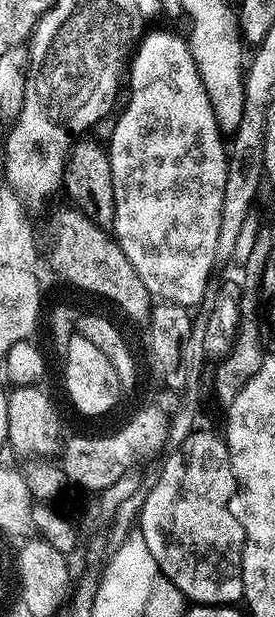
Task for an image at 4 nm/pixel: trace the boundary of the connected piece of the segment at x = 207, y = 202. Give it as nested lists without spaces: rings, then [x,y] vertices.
[[[145,33],[131,55],[126,86],[132,89],[128,103],[112,130],[112,139],[106,142],[110,176],[114,176],[114,216],[110,230],[153,299],[195,308],[208,290],[212,266],[217,265],[218,227],[222,225],[222,196],[226,193],[228,171],[226,142],[196,67],[192,47],[178,35]]]

